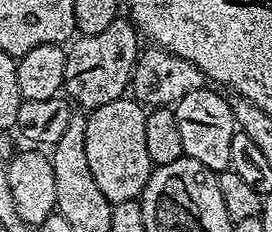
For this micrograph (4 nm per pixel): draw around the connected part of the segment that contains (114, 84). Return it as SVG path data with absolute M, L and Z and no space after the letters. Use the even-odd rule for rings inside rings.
M118 17L110 21L110 26L102 29L102 33L80 35L67 48L63 94L77 108L84 107L80 109L110 105L110 101L125 98L132 82L132 71L136 67L136 58L139 57L141 50L141 36L136 26L132 24L131 18L128 17Z

